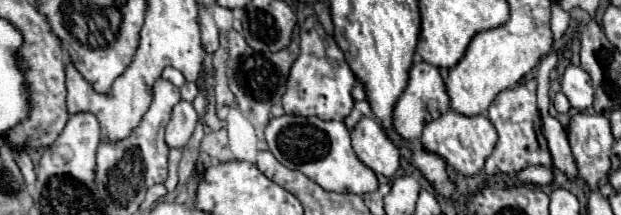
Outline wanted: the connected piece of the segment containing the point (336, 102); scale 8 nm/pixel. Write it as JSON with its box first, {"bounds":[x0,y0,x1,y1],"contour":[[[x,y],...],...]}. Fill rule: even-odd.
{"bounds":[282,16,356,120],"contour":[[[308,16],[300,24],[300,54],[290,68],[286,92],[282,96],[286,114],[318,116],[322,120],[344,120],[354,106],[354,82],[356,76],[344,60],[344,54],[338,48],[334,36],[326,34],[316,16]]]}

